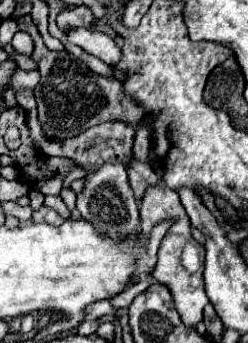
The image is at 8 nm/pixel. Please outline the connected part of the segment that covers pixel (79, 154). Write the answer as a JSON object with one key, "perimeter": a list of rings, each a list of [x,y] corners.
{"perimeter":[[[32,109],[27,114],[27,125],[30,132],[30,137],[34,142],[42,145],[42,153],[46,157],[66,157],[66,159],[72,159],[74,163],[82,165],[84,169],[94,169],[110,159],[118,159],[122,161],[124,165],[130,163],[128,155],[132,153],[132,143],[134,143],[134,127],[128,125],[128,123],[118,123],[118,121],[110,121],[106,125],[96,125],[88,131],[84,131],[82,135],[78,137],[72,137],[72,139],[66,139],[62,143],[58,141],[44,141],[42,139],[42,127],[38,121],[37,110]]]}

